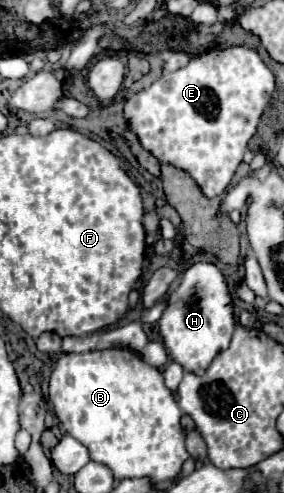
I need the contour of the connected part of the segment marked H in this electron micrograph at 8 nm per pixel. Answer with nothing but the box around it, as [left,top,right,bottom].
[159,262,235,374]

